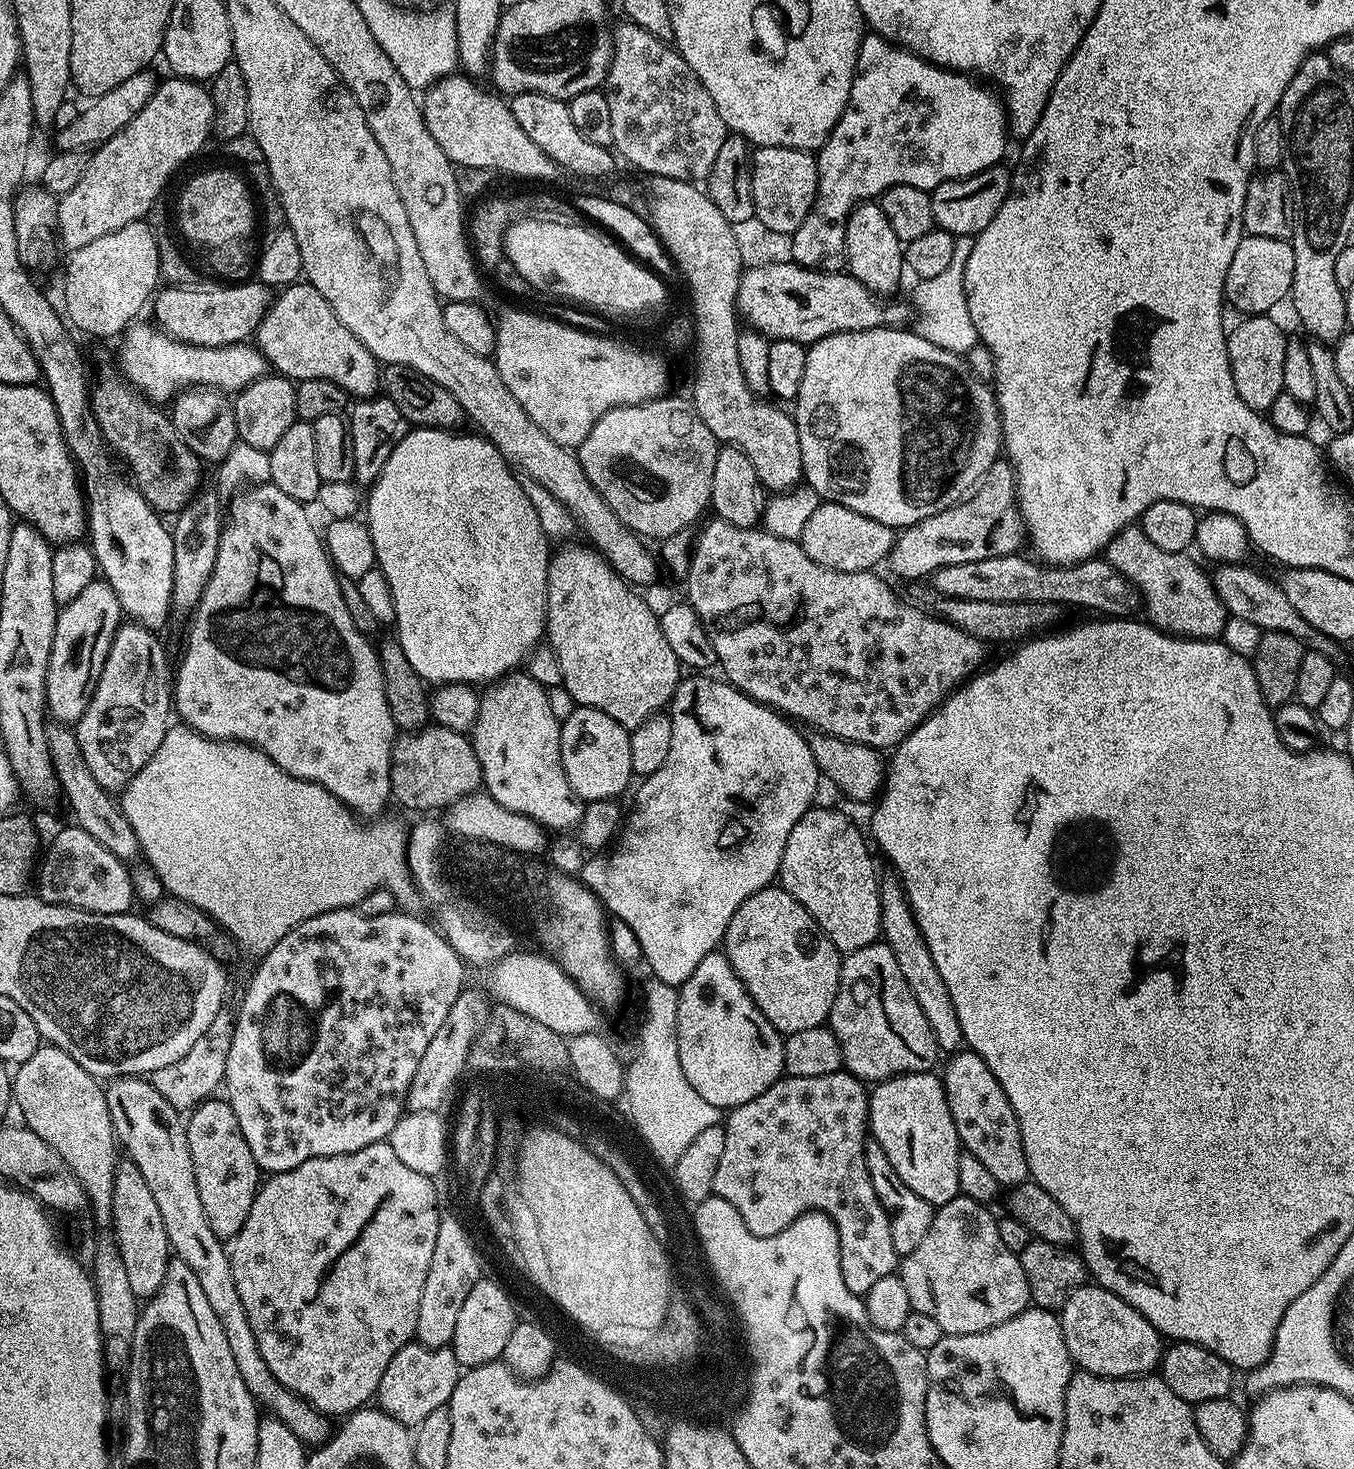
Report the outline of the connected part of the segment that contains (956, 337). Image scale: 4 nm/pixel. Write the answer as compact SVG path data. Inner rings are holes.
M962 236L957 239L954 258L950 261L950 266L942 274L935 278L926 278L919 281L916 288L916 308L920 314L916 324L914 320L914 331L926 342L934 342L934 346L942 346L942 350L950 350L957 354L967 354L978 344L978 337L974 328L974 321L970 318L970 306L966 306L966 290L964 289L964 271L966 270L966 258L972 249L973 237Z

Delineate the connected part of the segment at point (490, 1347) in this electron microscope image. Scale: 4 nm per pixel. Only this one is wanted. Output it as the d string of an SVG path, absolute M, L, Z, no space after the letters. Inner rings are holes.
M491 1279L479 1280L470 1290L466 1302L462 1302L462 1310L458 1314L454 1338L450 1345L461 1369L477 1368L479 1364L500 1360L506 1350L506 1341L509 1340L510 1334L514 1334L514 1326L517 1323L518 1308L509 1289Z

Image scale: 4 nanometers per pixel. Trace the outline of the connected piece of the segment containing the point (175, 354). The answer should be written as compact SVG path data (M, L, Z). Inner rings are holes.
M133 322L128 325L123 333L120 344L120 360L118 367L124 373L124 379L138 392L144 393L153 402L168 402L180 395L181 392L193 386L207 386L223 390L228 394L235 394L248 384L253 384L269 371L270 365L255 343L243 342L241 344L227 344L226 346L198 346L175 340L161 332L155 323L140 324Z

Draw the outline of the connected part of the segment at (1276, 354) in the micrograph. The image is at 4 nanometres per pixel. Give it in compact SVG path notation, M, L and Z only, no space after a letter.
M1271 315L1248 316L1236 329L1227 333L1228 357L1230 358L1230 370L1234 378L1234 386L1246 402L1255 412L1264 414L1272 407L1284 392L1284 363L1290 347L1290 341L1284 337L1284 332L1272 321Z

